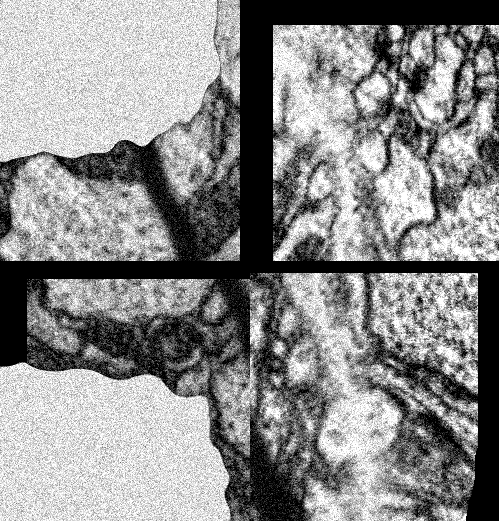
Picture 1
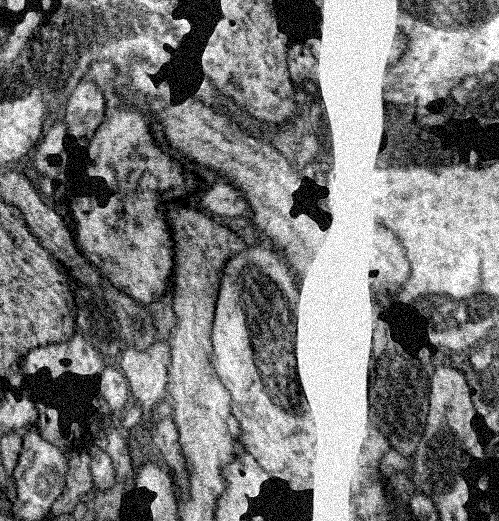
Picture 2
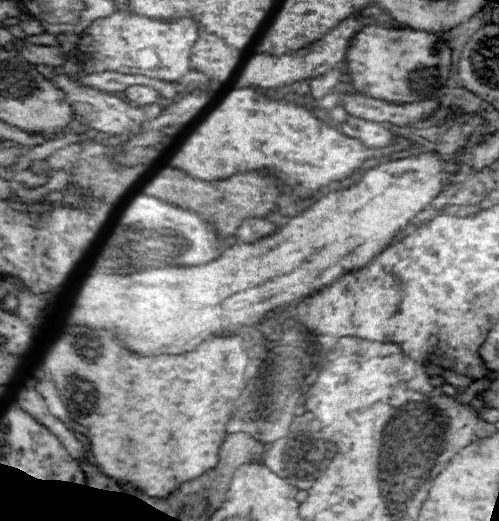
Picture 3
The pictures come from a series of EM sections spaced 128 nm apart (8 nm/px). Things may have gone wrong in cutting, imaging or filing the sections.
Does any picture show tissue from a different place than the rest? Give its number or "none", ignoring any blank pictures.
none

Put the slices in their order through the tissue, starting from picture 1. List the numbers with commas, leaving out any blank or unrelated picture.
1, 2, 3

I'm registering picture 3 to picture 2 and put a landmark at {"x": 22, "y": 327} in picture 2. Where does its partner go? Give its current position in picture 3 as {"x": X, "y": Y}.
{"x": 222, "y": 17}

